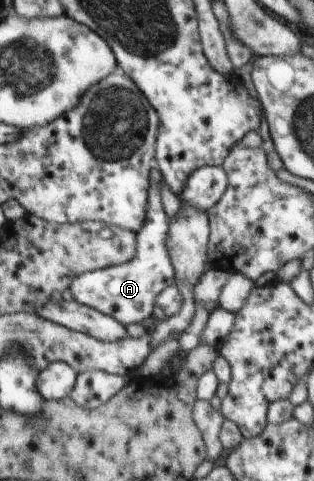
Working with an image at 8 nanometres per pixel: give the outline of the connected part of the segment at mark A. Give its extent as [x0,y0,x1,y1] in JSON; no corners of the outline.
[67,165,175,326]

